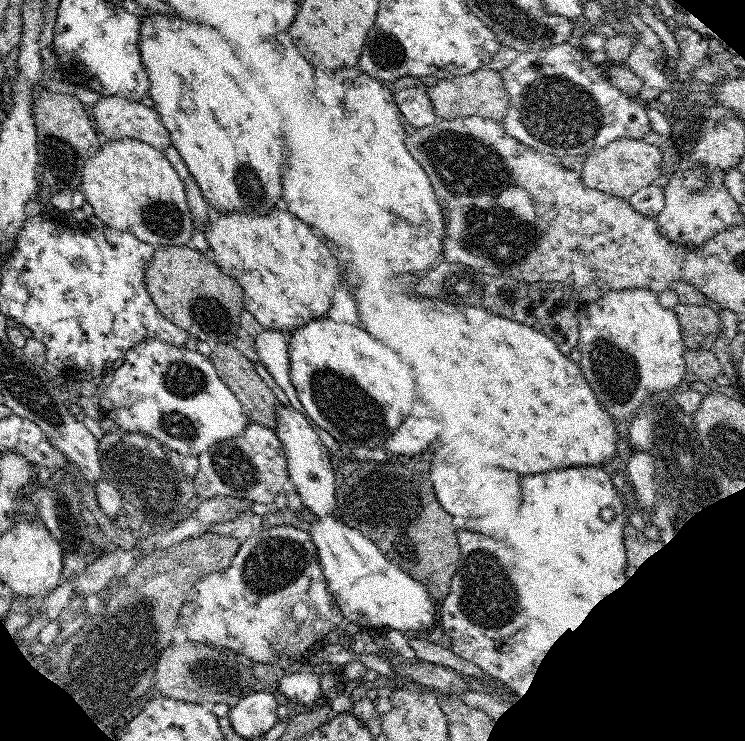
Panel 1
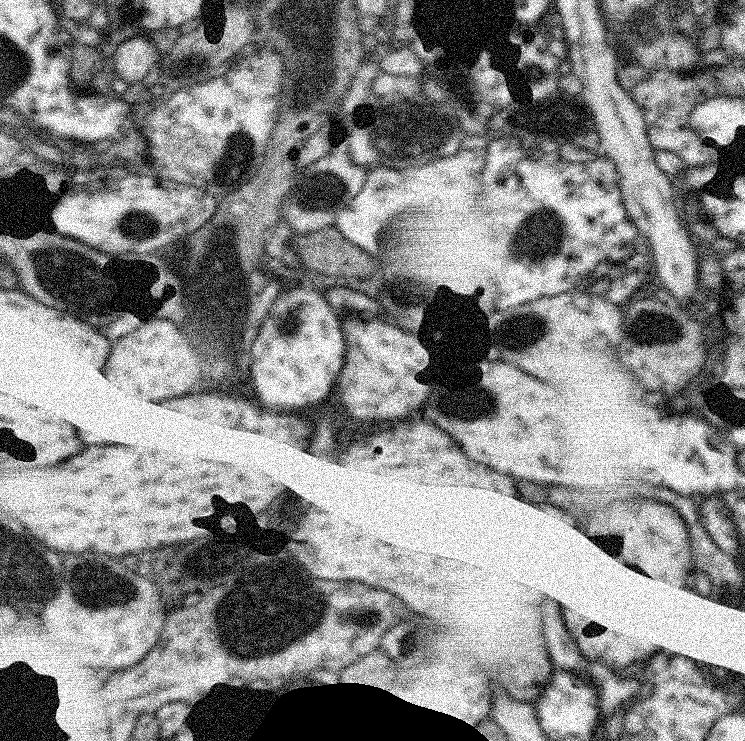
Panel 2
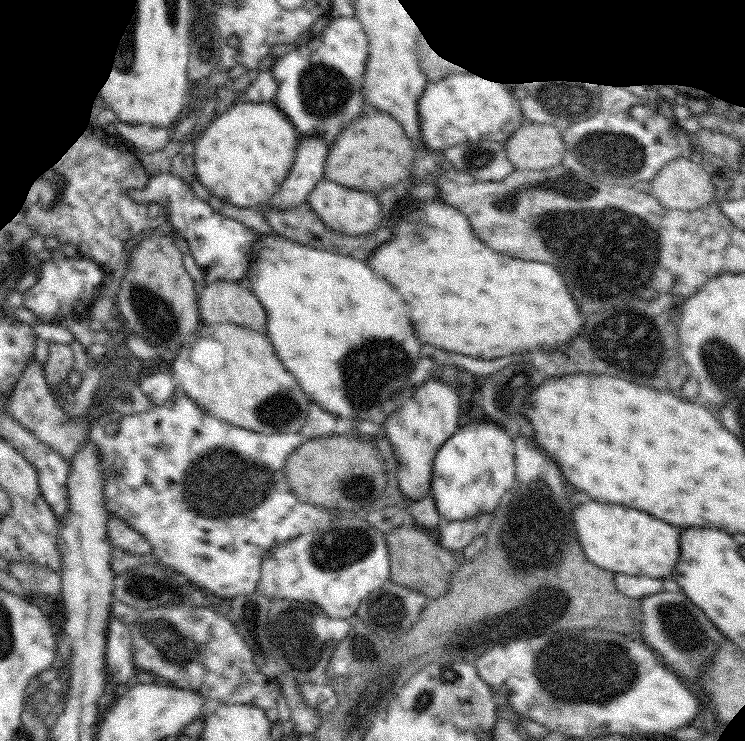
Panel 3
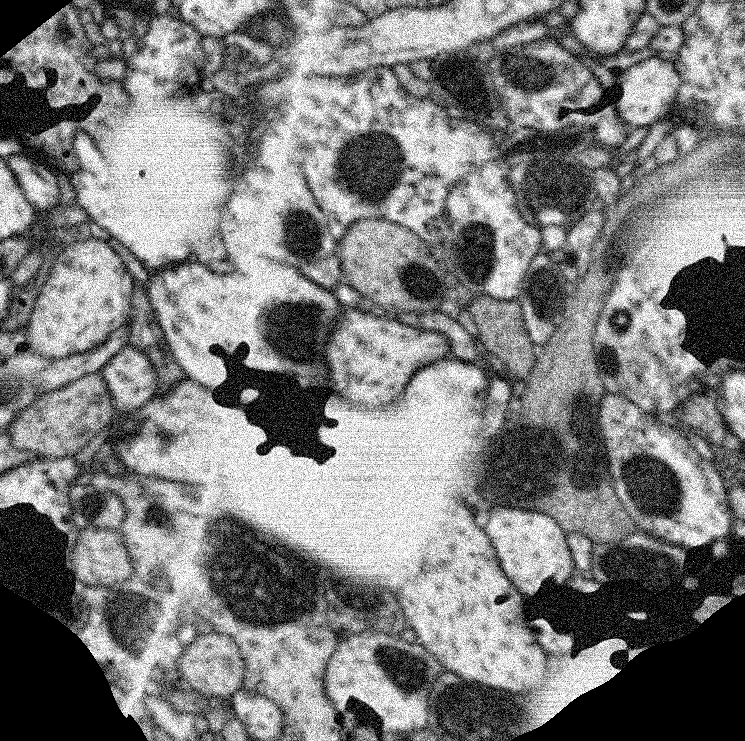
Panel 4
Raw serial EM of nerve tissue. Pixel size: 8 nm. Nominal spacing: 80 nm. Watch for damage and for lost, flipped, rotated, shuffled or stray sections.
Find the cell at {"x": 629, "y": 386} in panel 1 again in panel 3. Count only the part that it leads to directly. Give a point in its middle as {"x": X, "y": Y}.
{"x": 728, "y": 323}

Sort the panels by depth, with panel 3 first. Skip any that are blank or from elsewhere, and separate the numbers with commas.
3, 4, 2, 1

